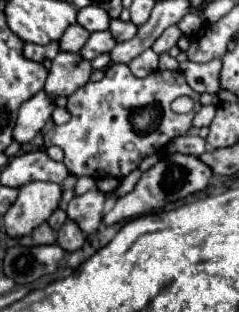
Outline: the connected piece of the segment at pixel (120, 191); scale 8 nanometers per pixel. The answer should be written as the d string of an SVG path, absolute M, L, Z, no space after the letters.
M135 170L135 172L127 174L127 176L121 180L121 184L119 184L119 188L115 190L115 194L117 194L117 196L125 196L125 194L129 194L129 192L135 188L139 176L141 176L141 170Z

